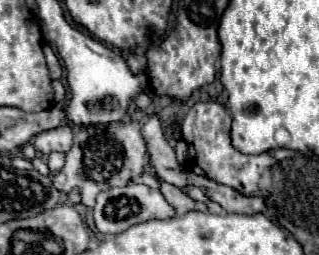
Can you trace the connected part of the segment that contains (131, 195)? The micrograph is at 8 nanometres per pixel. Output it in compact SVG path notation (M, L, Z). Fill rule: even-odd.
M129 184L123 188L107 188L107 192L101 192L97 196L97 204L93 206L93 218L95 228L101 234L121 234L133 224L147 222L151 218L173 218L173 208L167 204L159 190L151 190L143 184Z

